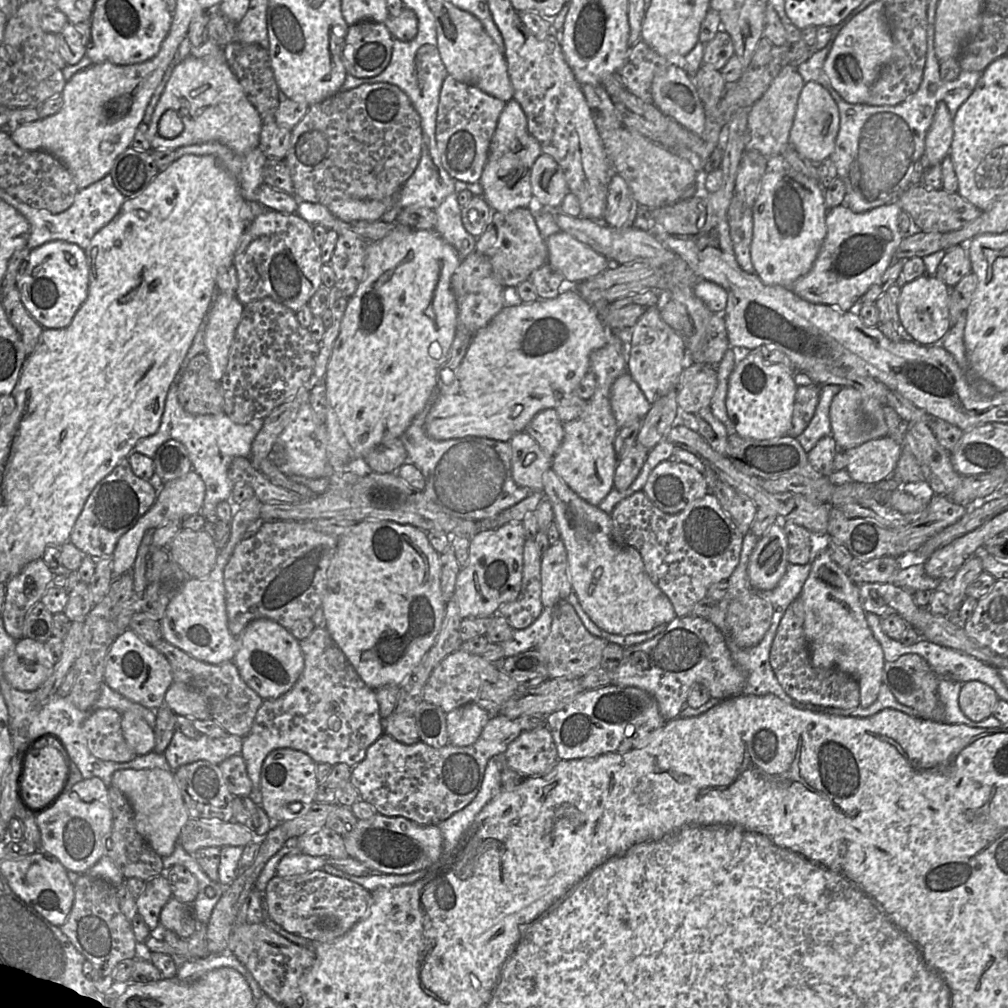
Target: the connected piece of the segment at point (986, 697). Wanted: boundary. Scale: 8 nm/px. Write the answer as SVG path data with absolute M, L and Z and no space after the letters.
M971 680L963 683L959 694L959 707L972 721L979 722L993 715L999 701L996 692L985 683Z

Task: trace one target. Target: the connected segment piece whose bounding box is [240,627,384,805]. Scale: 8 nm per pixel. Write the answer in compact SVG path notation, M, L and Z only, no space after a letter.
M315 627L312 633L303 641L300 642L301 650L304 657L304 670L290 691L276 699L264 700L261 706L259 707L257 714L254 719L254 723L249 734L244 738L242 750L240 755L244 758L247 768L247 774L252 782L252 793L250 798L255 802L256 805L261 804L261 793L260 793L260 778L261 778L261 769L264 760L267 755L279 748L291 748L294 750L302 751L308 754L316 763L327 763L331 766L334 766L339 763L347 764L351 768L361 762L367 752L367 749L376 742L380 736L384 733L383 729L383 719L380 716L379 704L376 699L376 692L369 686L367 686L360 676L357 674L353 666L350 664L344 653L337 646L337 644L332 639L328 630L325 627Z

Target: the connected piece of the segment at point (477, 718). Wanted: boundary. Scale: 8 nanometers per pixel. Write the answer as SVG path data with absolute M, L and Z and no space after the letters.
M475 702L458 707L446 717L449 743L458 747L473 744L490 718L490 713Z

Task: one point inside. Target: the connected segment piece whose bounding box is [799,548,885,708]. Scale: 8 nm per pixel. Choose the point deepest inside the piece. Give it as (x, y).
(838, 636)

